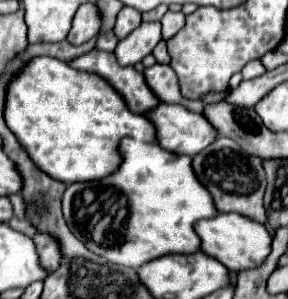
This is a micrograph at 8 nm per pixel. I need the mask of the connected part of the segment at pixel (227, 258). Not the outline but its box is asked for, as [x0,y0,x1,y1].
[195,214,271,270]

